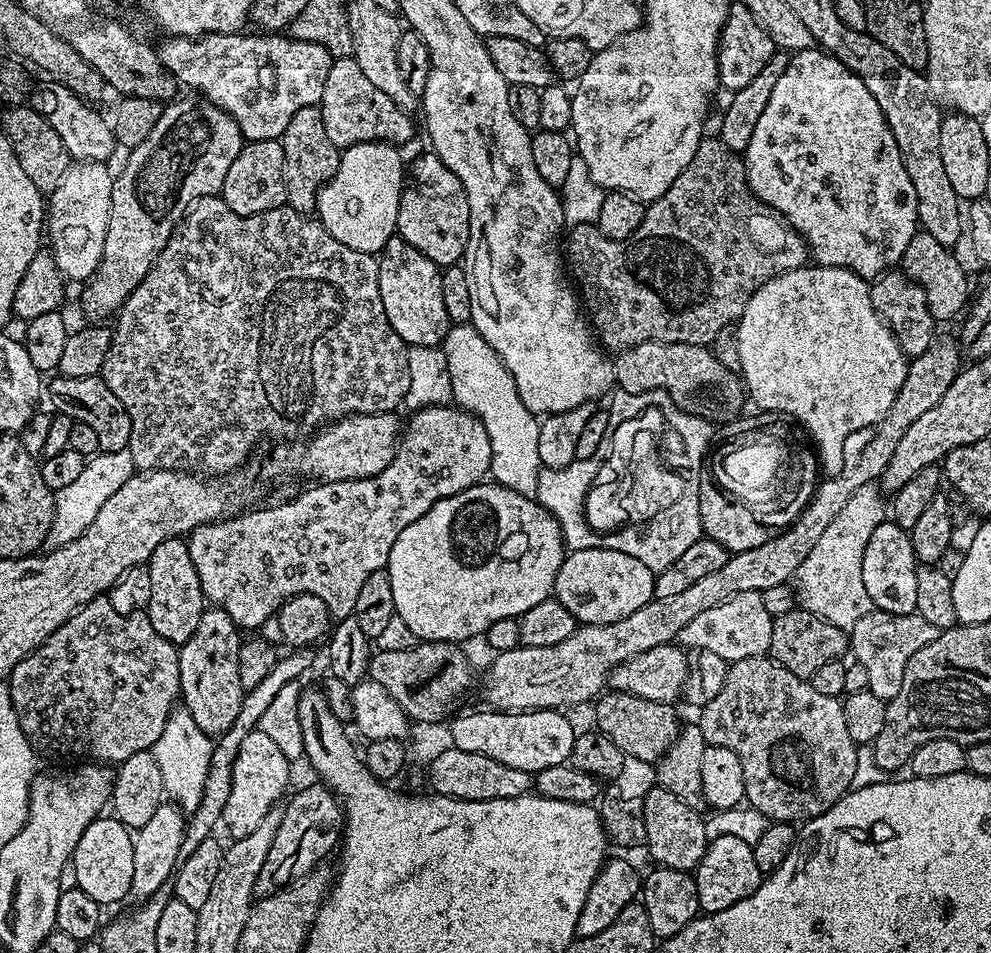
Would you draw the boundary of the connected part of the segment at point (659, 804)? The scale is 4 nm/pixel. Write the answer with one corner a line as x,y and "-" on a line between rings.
652,786
648,793
643,793
642,799
644,821
646,822
646,849
648,848
649,854
656,859
655,863
661,868
673,868
683,872
695,870
700,864
702,854
706,854
708,849
706,826
704,825
705,817
697,809
686,806
686,802
682,802
682,798
678,798
678,794
670,794
670,790
659,786

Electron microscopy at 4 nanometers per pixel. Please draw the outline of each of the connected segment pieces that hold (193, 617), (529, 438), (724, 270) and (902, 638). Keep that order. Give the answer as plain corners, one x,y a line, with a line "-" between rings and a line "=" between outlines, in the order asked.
175,536
166,542
158,542
158,550
150,554
146,567
150,574
150,602
146,609
150,626
154,626
154,630
158,630
158,634
162,634
162,638
166,638
171,644
182,645
188,641
190,634
194,634
194,630
198,630
198,622
202,622
206,607
204,591
198,582
198,570
194,570
194,561
190,558
187,539
=
471,322
452,324
442,347
446,354
446,366
450,366
450,386
455,407
474,414
482,426
486,426
486,438
490,438
492,455
491,479
518,494
535,497
542,467
538,458
540,420
537,413
522,402
510,370
506,370
494,346
478,334
=
705,138
701,140
698,150
694,150
694,158
690,158
690,166
674,178
674,186
666,190
657,200
647,205
642,226
630,234
630,238
615,240
606,238
600,233
595,224
574,224
566,232
566,264
570,269
571,279
582,297
583,307
590,317
590,323
598,337
599,343
605,349
619,354
628,348
638,346
642,342
666,342
667,344
698,344
701,346
711,345
712,340
722,330
722,326
736,324
742,313
746,310
746,302
756,293
770,278
780,276
791,268
803,268
809,263
810,253
808,245
804,243
804,237
798,230
790,226
790,222
782,214
778,214
770,206
766,206
750,190
743,159
737,153
729,150
718,138
=
873,610
866,614
850,629
850,652
855,663
866,666
866,675
870,677
868,691
878,694
886,702
898,694
902,686
902,674
906,674
906,662
922,650
922,646
930,646
934,638
940,636
941,631
916,612
910,614
890,614

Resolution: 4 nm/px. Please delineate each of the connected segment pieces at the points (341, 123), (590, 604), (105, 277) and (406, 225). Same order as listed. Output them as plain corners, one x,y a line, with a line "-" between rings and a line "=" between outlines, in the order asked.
351,56
333,59
330,74
326,74
326,90
322,90
318,107
326,134
330,134
330,142
341,150
371,140
404,146
412,136
413,117
400,108
390,94
378,90
378,86
367,80
366,74
358,70
358,62
=
605,548
569,551
552,587
554,598
562,602
581,625
618,622
618,618
642,610
642,606
654,599
655,591
656,573
650,570
650,566
638,562
638,558
630,558
630,554
622,554
622,550
=
203,98
192,99
196,100
173,99
171,103
161,111
158,123
154,126
154,130
150,130
146,142
142,142
137,148
131,149
131,151
127,153
128,161
125,162
124,169
118,172
118,175
115,177
112,186
112,210
110,212
110,226
106,234
106,246
102,250
102,258
100,259
99,266
96,268
96,273
88,279
83,287
81,287
84,289
80,292
80,308
92,319
89,321
104,322
107,321
104,319
106,319
108,315
111,317
113,314
119,313
120,307
126,302
126,298
140,283
142,283
142,281
144,281
146,274
154,266
158,254
162,254
162,250
166,250
166,242
170,242
170,234
174,234
174,230
180,225
180,219
187,214
189,206
198,198
217,195
217,193
223,189
224,183
226,182
226,173
230,170
230,165
234,162
234,158
238,158
238,154
245,146
246,141
242,134
242,130
238,126
238,122
236,122
226,110
222,110
216,104
211,104
208,100
=
425,150
407,165
396,230
403,240
422,250
430,262
447,266
465,259
470,238
470,202
458,174
431,150

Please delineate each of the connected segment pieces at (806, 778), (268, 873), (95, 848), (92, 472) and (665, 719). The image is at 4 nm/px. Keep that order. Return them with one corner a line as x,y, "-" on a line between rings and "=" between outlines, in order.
771,655
751,656
742,658
729,663
726,682
710,702
699,709
700,717
698,723
702,730
702,738
705,745
722,746
734,750
742,762
742,774
744,775
744,794
747,803
753,808
757,808
762,814
768,816
772,822
803,822
813,820
814,817
822,815
830,806
834,806
844,797
844,793
851,789
855,772
855,760
857,747
856,743
850,738
850,733
846,731
846,714
844,705
835,696
821,694
819,690
814,690
814,686
805,677
798,674
790,674
786,666
782,666
777,660
772,659
=
308,784
301,792
291,793
292,801
284,808
284,817
278,826
278,834
270,844
270,854
258,874
256,896
269,896
309,876
315,868
321,867
328,855
337,851
344,834
344,809
327,784
=
99,818
86,827
72,854
70,871
76,875
76,887
86,890
102,906
129,899
134,871
133,833
121,820
=
105,452
91,457
85,463
82,475
73,484
66,486
56,492
56,510
54,512
54,522
52,523
52,535
50,537
53,545
59,546
69,544
74,538
78,538
98,518
98,510
102,510
102,505
122,482
126,482
134,475
132,467
132,455
129,452
=
615,690
605,691
595,704
595,727
604,732
606,738
610,738
610,742
614,742
614,746
618,746
618,750
622,750
629,761
641,760
648,766
655,765
664,757
666,750
670,750
682,727
682,719
672,704
650,702
646,698

